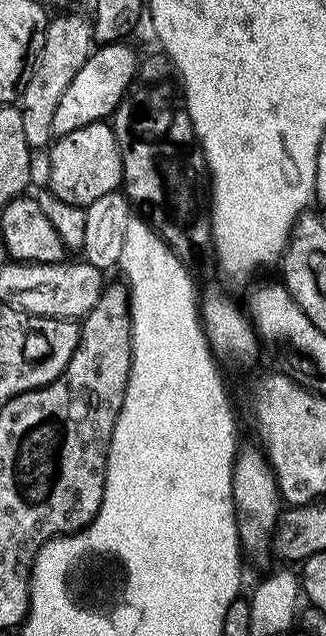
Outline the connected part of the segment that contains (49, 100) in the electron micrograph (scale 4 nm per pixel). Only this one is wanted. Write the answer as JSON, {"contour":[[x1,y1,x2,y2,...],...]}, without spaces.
{"contour":[[53,16,45,28,45,37,41,53,29,71,29,81,21,92,19,107,23,114,23,134,27,138,30,149,44,149,54,139,51,122,55,119,55,109,63,94,67,94,67,86,71,86,71,78,79,74,83,62,92,54,95,43,93,26,87,19,76,20,73,16]]}

